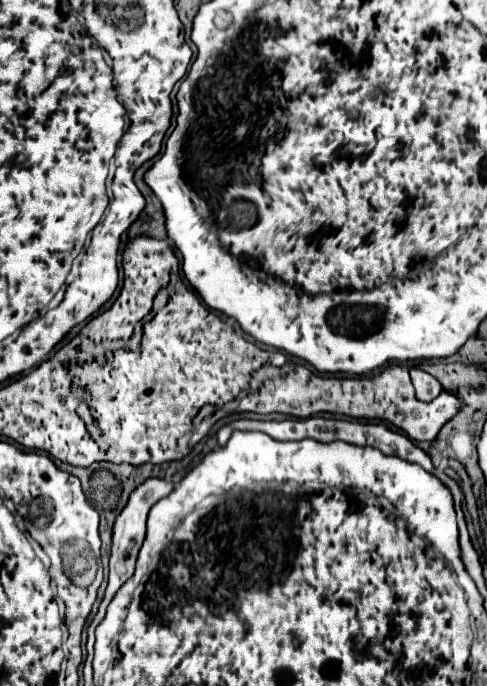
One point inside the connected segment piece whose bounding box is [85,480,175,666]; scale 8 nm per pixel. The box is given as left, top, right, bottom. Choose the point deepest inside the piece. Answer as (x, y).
(129, 531)

